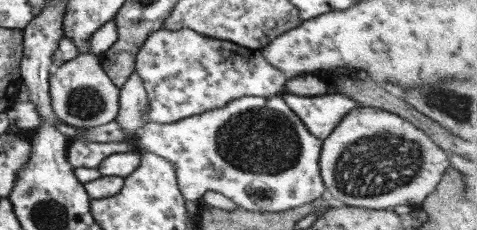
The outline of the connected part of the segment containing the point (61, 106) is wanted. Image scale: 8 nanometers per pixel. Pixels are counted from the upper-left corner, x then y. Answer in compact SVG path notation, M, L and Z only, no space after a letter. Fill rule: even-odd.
M114 19L107 21L91 38L88 53L55 65L49 77L49 94L53 112L66 125L88 129L115 121L119 112L119 87L116 87L101 64L102 54L114 45L118 28Z

